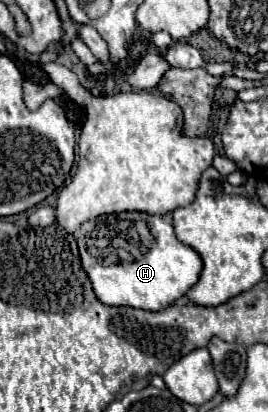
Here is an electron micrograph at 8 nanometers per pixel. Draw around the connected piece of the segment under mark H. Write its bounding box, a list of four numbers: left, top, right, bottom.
[76,213,202,311]

